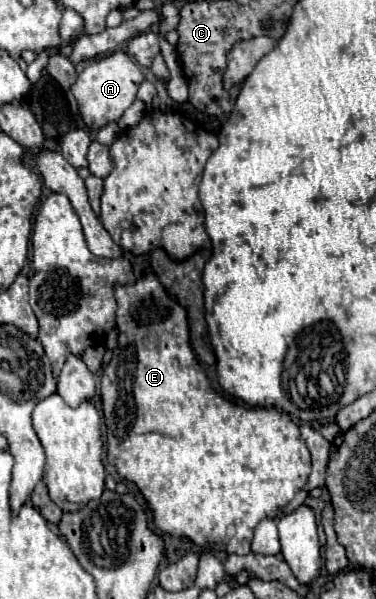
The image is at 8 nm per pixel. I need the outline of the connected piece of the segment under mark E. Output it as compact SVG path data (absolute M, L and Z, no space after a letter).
M146 275L130 287L128 285L116 287L114 295L118 301L116 321L118 321L120 337L118 337L118 347L114 349L112 361L108 363L108 367L104 367L102 385L100 385L100 395L102 395L102 405L104 405L104 421L106 421L106 429L108 429L106 431L106 455L108 455L106 459L108 459L108 463L120 473L120 477L136 483L146 505L152 511L152 519L154 519L156 529L160 529L162 533L168 533L172 537L190 539L194 545L208 549L208 551L226 551L228 555L230 553L246 555L250 551L250 543L252 543L252 535L254 535L256 525L262 519L274 519L278 515L278 511L282 507L286 507L308 481L310 453L308 453L306 445L300 441L298 425L290 419L288 413L284 413L280 409L248 409L242 405L234 405L226 397L212 391L212 385L210 385L206 373L200 369L198 361L194 359L194 351L192 351L190 341L188 341L186 311L182 305L178 305L178 301L172 295L168 295L168 291L160 285L156 275Z

